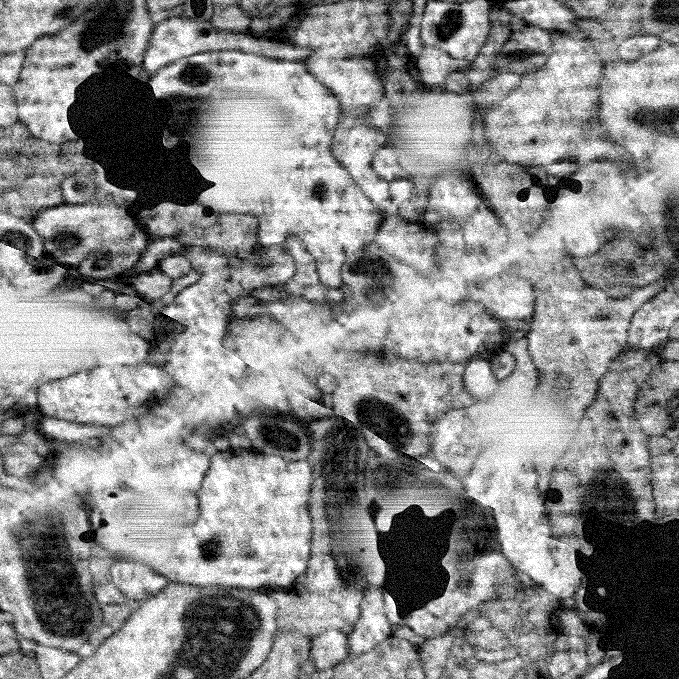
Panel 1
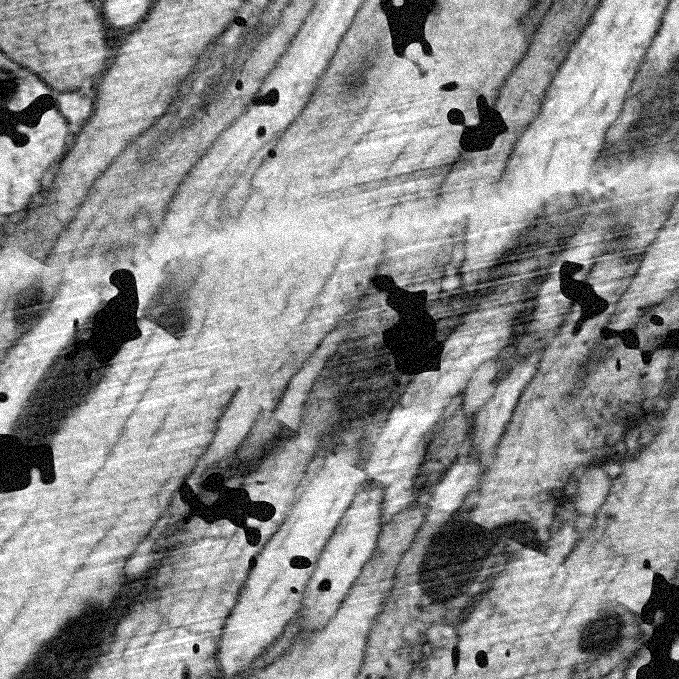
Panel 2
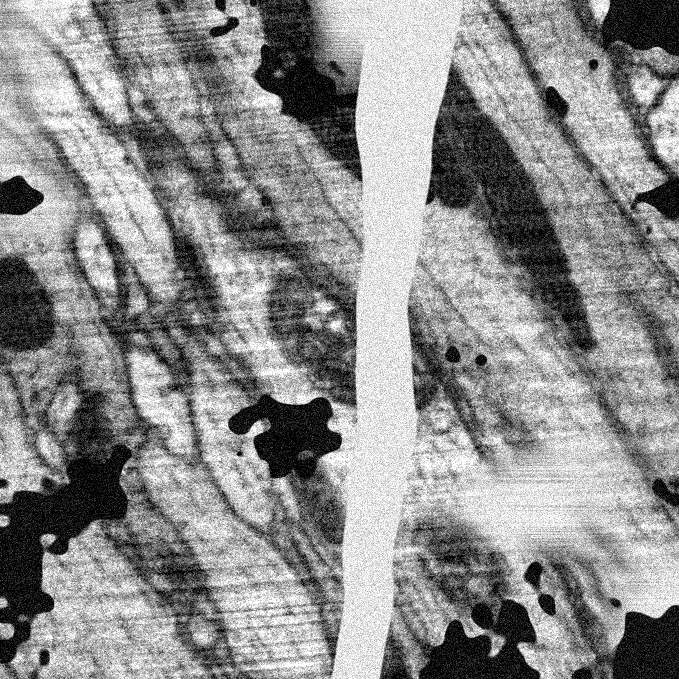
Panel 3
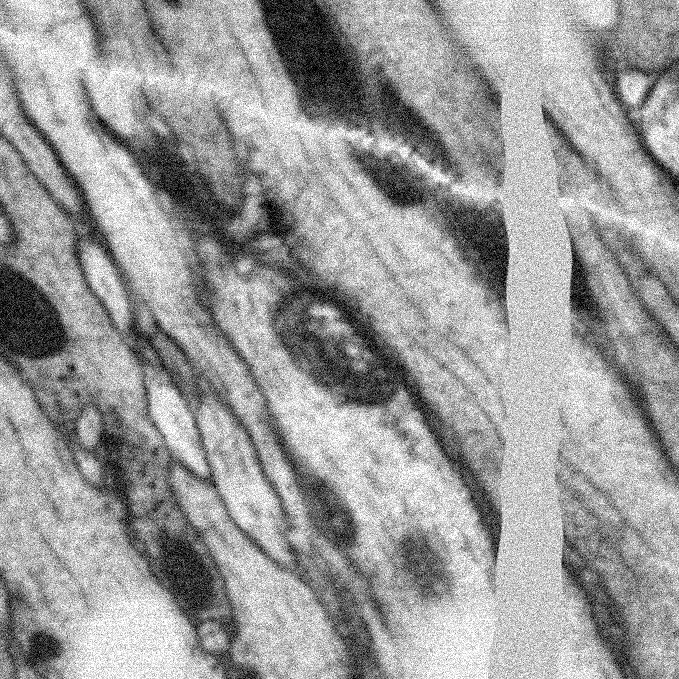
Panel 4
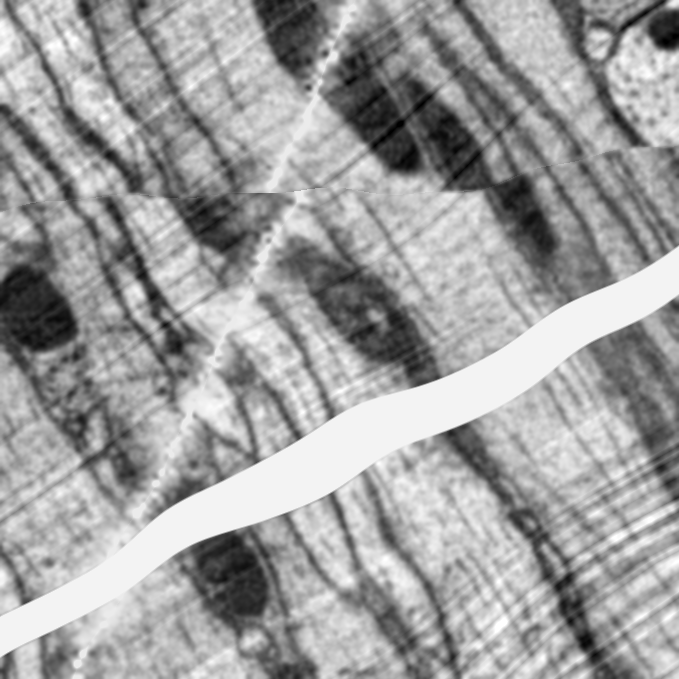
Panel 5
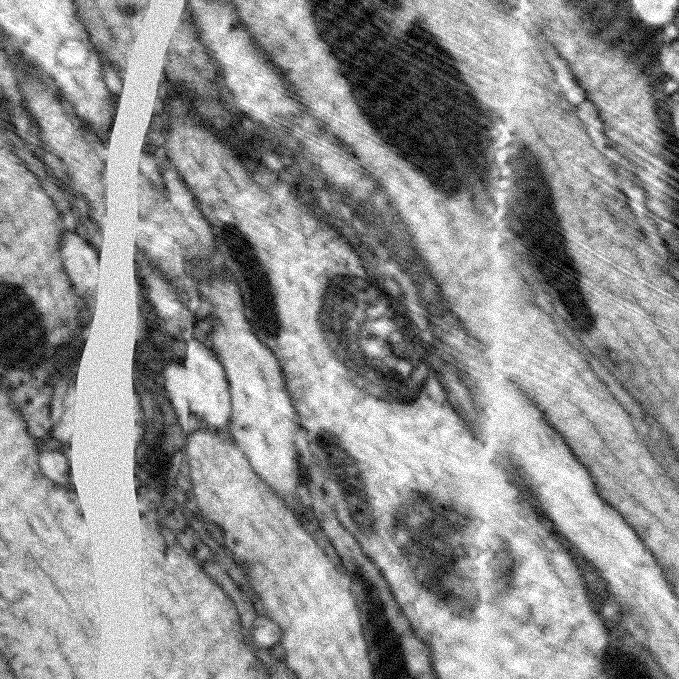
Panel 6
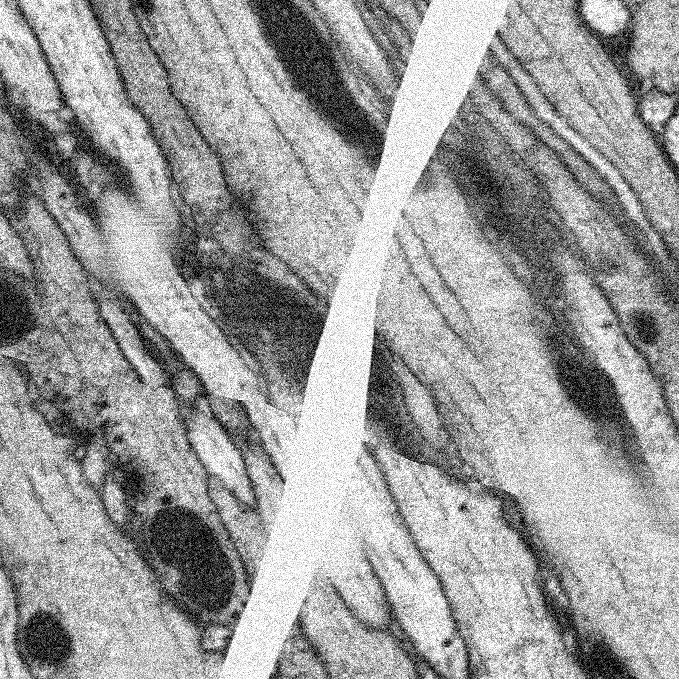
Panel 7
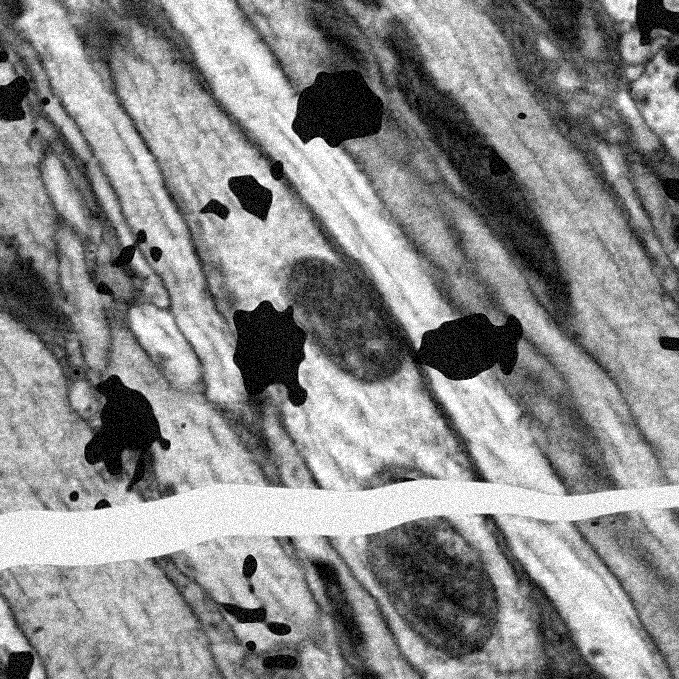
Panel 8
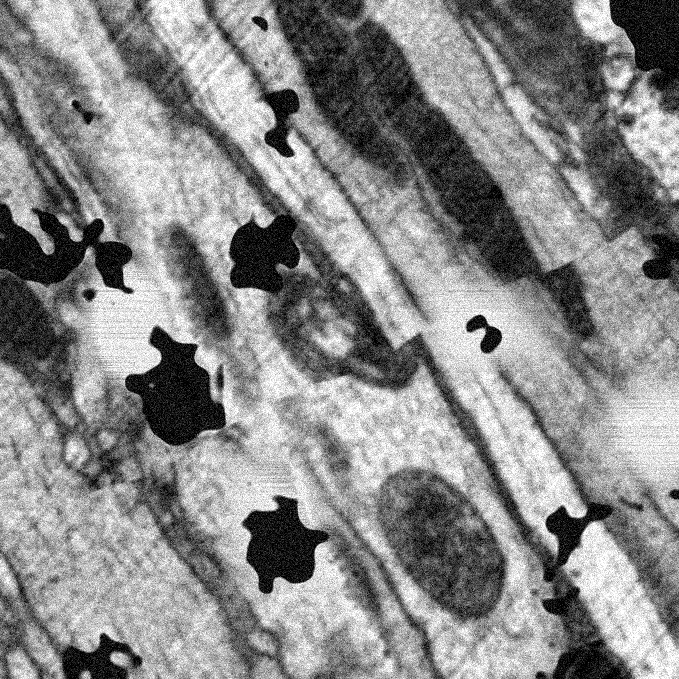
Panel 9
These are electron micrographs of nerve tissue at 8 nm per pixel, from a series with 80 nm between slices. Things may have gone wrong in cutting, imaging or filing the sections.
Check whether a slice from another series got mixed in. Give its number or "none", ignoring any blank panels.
1

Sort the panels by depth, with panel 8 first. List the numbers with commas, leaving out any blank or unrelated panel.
8, 9, 6, 3, 4, 5, 7, 2

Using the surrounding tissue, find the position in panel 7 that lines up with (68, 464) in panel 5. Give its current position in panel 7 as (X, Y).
(66, 468)

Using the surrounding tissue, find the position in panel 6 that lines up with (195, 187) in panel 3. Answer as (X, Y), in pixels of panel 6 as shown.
(241, 185)

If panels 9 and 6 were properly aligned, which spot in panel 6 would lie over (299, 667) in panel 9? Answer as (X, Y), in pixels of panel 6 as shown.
(306, 660)

